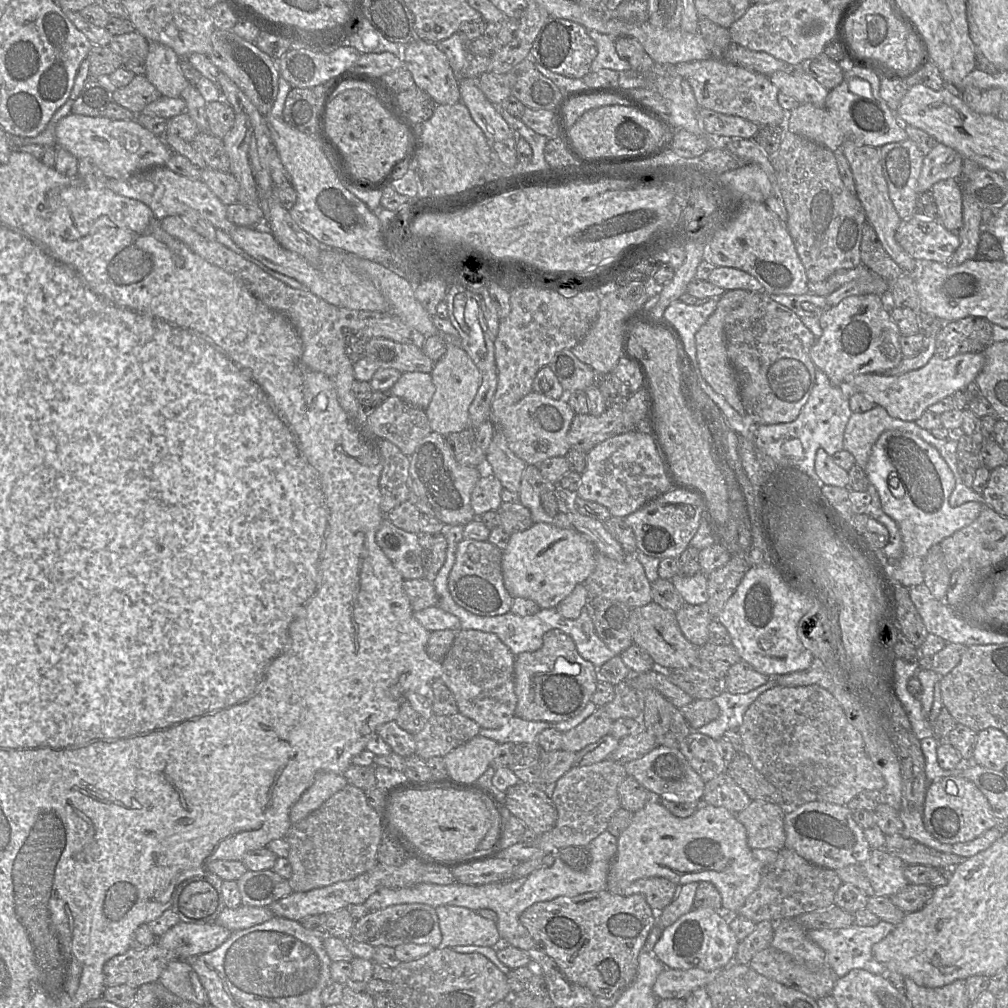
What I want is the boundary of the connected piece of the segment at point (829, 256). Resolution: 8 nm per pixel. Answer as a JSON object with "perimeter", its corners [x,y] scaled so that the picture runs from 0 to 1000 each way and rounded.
{"perimeter":[[[778,130],[772,151],[765,156],[778,202],[782,211],[780,225],[805,280],[814,280],[833,267],[846,267],[854,260],[853,242],[859,212],[849,192],[844,191],[834,179],[826,150],[801,137]]]}

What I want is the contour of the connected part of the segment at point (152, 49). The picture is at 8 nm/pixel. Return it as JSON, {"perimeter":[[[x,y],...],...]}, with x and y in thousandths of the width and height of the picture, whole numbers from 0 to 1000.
{"perimeter":[[[148,41],[144,75],[162,96],[179,96],[181,90],[188,84],[179,69],[179,60],[171,48]]]}

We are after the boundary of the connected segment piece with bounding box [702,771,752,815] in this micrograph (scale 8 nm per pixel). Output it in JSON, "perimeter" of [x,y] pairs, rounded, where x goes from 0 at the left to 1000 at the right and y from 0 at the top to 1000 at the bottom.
{"perimeter":[[[720,766],[700,776],[696,799],[718,801],[727,808],[738,804],[746,793]]]}

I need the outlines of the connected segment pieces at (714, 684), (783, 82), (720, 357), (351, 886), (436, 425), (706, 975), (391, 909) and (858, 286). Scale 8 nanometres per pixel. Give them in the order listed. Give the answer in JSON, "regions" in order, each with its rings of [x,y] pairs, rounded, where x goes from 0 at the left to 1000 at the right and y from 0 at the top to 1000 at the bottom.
{"regions":[[[[701,637],[694,642],[692,653],[684,663],[662,665],[664,675],[688,694],[707,693],[720,685],[723,663],[735,656],[726,640]]],[[[793,66],[786,71],[771,70],[763,75],[763,79],[774,91],[789,97],[794,103],[807,103],[817,106],[822,90],[805,74]]],[[[737,287],[720,288],[714,295],[709,309],[702,314],[701,318],[693,325],[689,332],[690,354],[696,374],[734,412],[741,411],[736,401],[729,367],[721,352],[718,318],[722,311],[735,303],[742,292],[744,290]]],[[[410,852],[402,853],[397,859],[386,859],[375,855],[370,862],[349,873],[337,874],[305,885],[290,885],[287,889],[269,896],[266,901],[274,910],[298,915],[305,909],[326,907],[351,897],[361,897],[367,888],[378,881],[398,882],[419,876],[419,868],[420,858]]],[[[443,340],[441,351],[431,361],[428,375],[432,390],[422,406],[428,427],[438,432],[456,429],[465,423],[465,403],[477,381],[477,371],[473,363],[452,340]]],[[[660,960],[648,977],[648,985],[653,992],[667,990],[680,992],[690,981],[700,979],[707,974],[716,962]]],[[[409,896],[389,898],[366,905],[359,911],[352,913],[348,931],[371,939],[378,938],[391,940],[398,937],[412,936],[426,937],[433,940],[438,937],[438,926],[433,902],[423,897]]],[[[861,269],[854,275],[840,280],[819,294],[821,305],[830,303],[837,296],[847,293],[877,293],[882,289],[882,281],[871,272]]]]}

